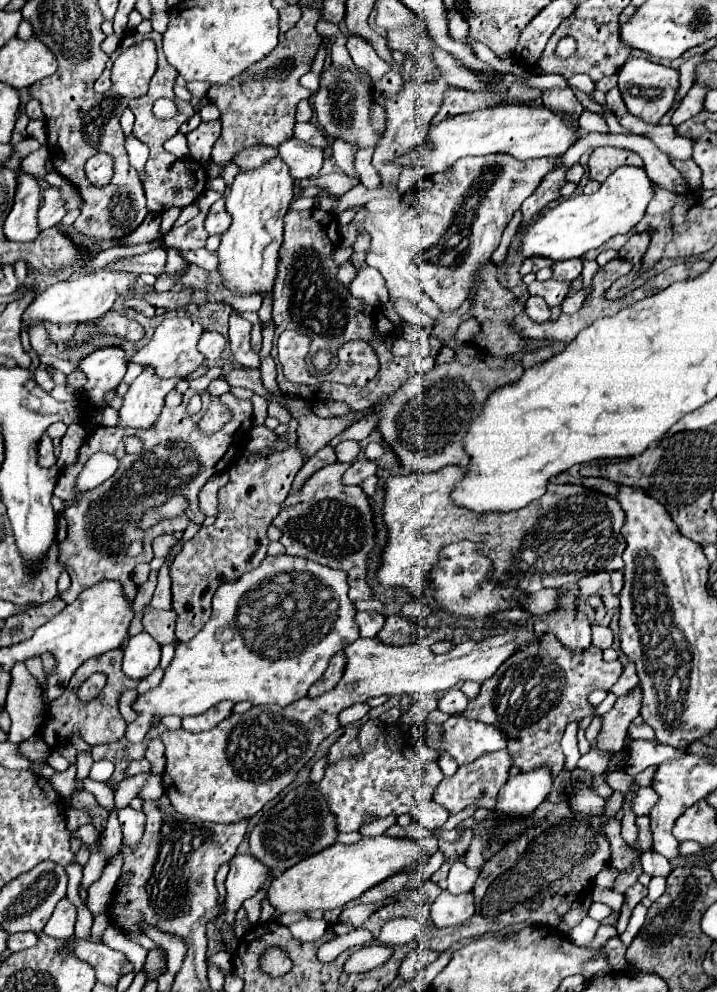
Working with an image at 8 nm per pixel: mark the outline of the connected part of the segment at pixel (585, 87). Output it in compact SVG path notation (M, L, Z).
M576 74L572 76L568 82L570 86L587 95L590 95L595 89L595 84L593 84L591 78L587 74Z

